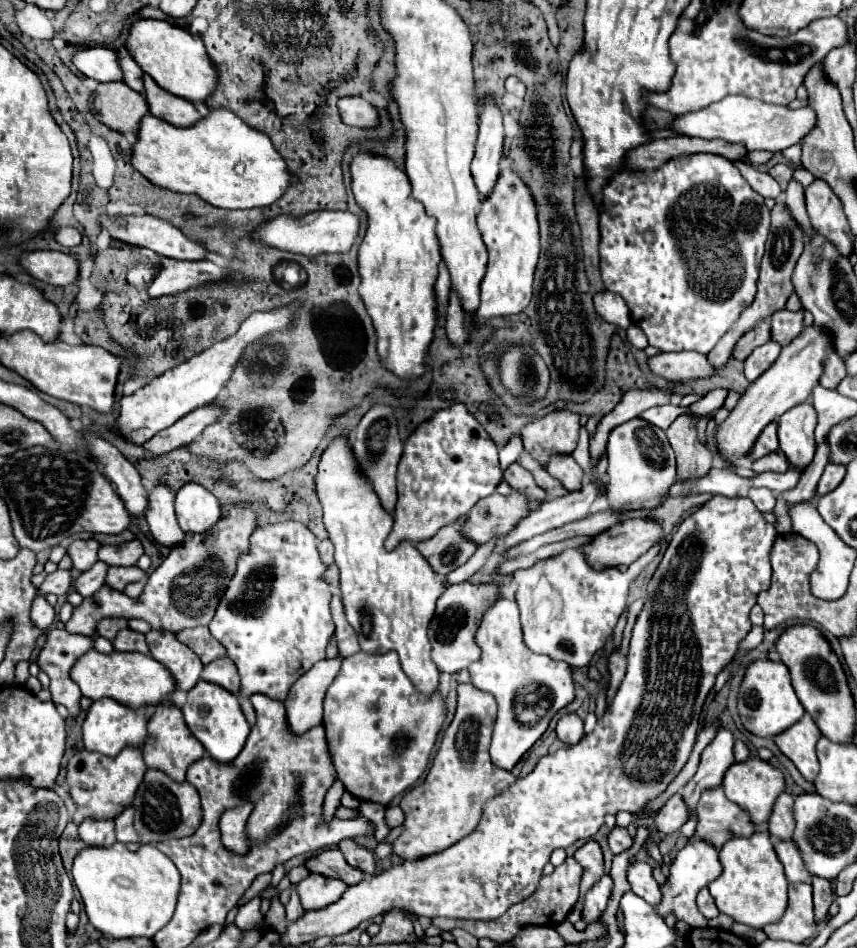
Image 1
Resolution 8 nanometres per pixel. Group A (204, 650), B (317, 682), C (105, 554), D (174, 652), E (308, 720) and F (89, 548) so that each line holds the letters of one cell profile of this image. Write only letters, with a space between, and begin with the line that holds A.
A
B E
C
D
F

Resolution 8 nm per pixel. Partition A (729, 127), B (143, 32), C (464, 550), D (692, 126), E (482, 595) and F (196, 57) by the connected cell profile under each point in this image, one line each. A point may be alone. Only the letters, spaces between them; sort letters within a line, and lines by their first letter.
A D
B F
C
E

